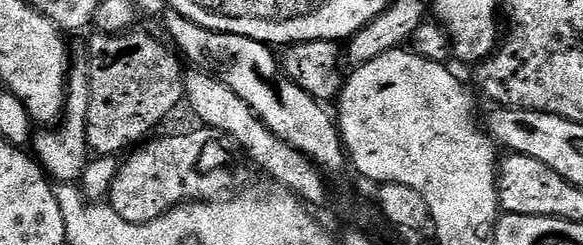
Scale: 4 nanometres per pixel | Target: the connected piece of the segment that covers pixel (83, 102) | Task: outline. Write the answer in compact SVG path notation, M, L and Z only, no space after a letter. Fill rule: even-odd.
M74 55L67 77L67 115L56 130L38 131L31 141L32 155L54 181L80 181L81 175L85 172L85 167L89 164L91 149L87 142L87 110L90 102L91 86L89 85L88 55Z

